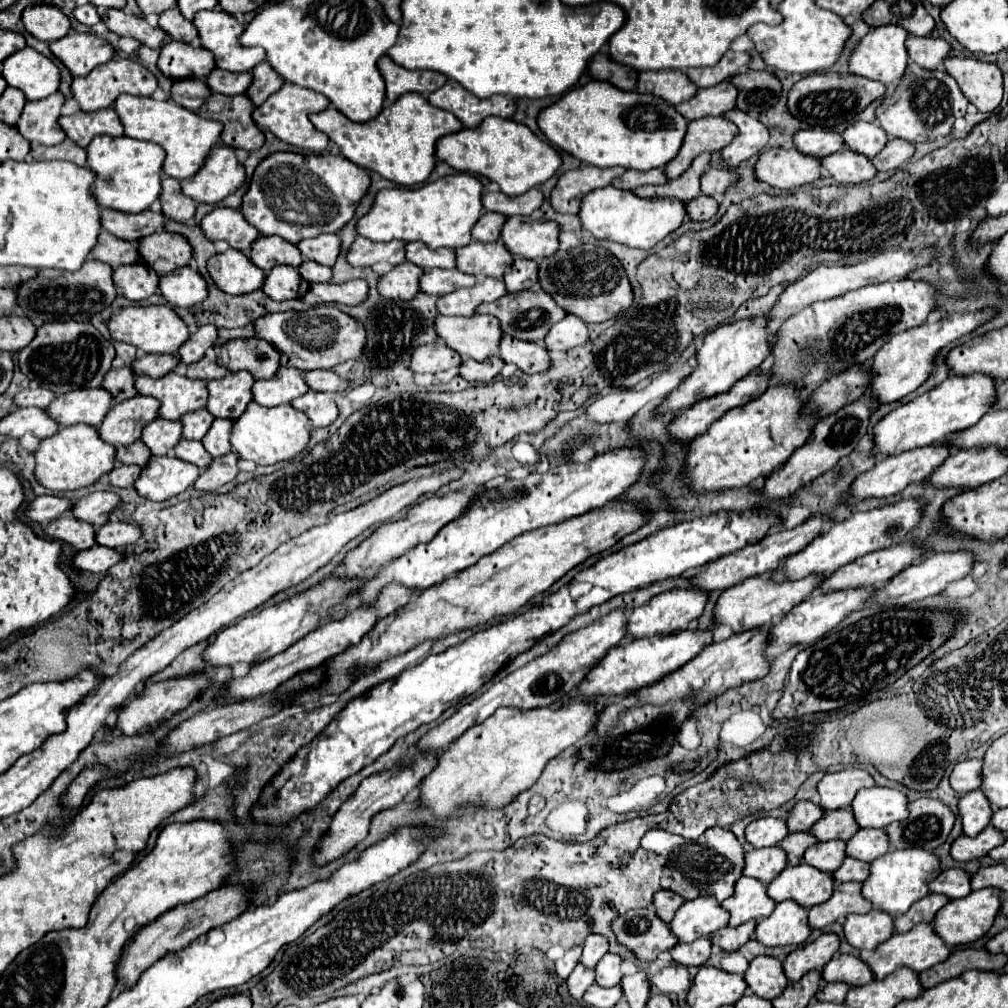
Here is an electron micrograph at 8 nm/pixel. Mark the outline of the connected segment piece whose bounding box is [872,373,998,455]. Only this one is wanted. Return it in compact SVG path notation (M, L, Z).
M984 373L972 375L950 375L944 383L936 385L928 393L912 399L910 403L888 413L874 427L874 453L880 455L896 455L916 447L932 445L936 441L944 441L952 433L960 433L976 425L982 415L986 415L996 403L996 381Z

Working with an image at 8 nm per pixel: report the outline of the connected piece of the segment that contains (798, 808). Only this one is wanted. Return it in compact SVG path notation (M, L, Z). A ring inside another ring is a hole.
M798 801L792 809L792 813L786 819L788 831L796 833L796 831L808 831L818 819L822 817L822 809L820 805L814 805L810 801Z

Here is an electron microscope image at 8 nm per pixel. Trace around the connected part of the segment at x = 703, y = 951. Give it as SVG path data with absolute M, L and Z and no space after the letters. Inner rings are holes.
M702 937L702 939L696 939L692 943L676 943L670 949L670 955L672 955L674 963L680 963L684 967L690 967L690 965L700 967L708 961L710 949L712 949L712 943Z

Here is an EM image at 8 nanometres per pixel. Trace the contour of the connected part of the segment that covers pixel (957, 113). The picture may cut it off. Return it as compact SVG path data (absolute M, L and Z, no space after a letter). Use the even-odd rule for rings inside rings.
M910 63L894 93L884 97L876 107L876 121L888 135L900 137L904 141L936 141L938 137L946 137L952 131L954 121L966 115L966 107L968 99L962 97L958 83L944 69L928 71L916 63Z

